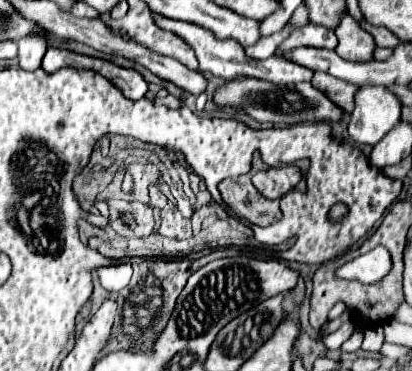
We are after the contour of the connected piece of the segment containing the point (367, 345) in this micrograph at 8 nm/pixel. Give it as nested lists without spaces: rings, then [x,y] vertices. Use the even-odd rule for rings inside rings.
[[[372,327],[370,331],[364,333],[364,349],[366,351],[380,351],[384,343],[384,329],[382,327]]]

